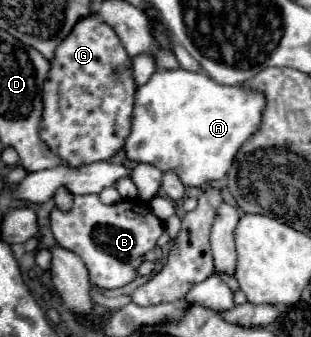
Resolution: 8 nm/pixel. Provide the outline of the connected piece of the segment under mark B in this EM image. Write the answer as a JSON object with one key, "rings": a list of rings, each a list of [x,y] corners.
{"rings":[[[98,194],[74,196],[74,206],[68,212],[54,208],[50,220],[56,244],[82,258],[90,272],[90,282],[98,288],[120,288],[132,282],[142,256],[156,246],[156,240],[164,232],[162,220],[154,216],[148,202],[140,198],[106,206]]]}

